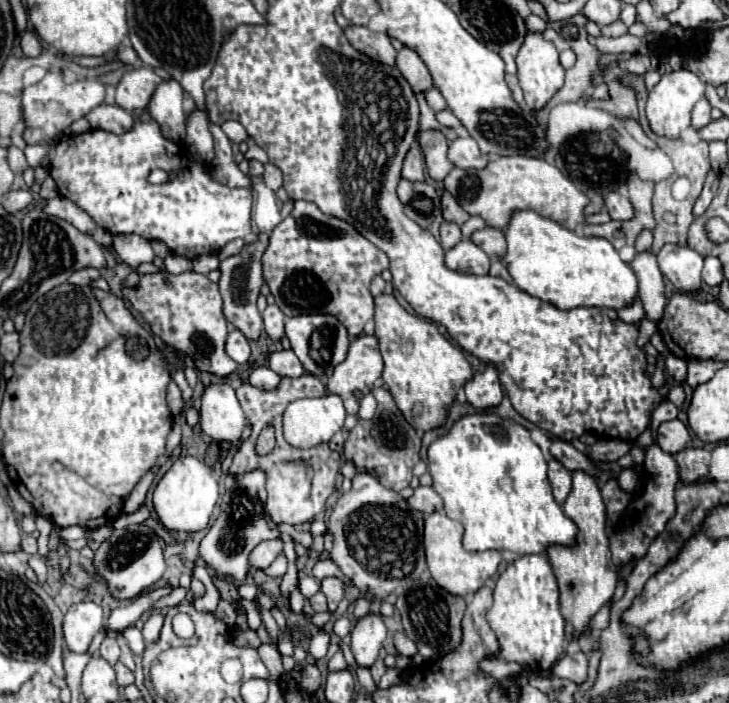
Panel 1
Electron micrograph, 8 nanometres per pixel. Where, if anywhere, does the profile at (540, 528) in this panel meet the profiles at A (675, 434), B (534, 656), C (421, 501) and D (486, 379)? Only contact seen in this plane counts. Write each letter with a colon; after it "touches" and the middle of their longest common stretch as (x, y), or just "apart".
A: apart
B: touches (531, 553)
C: touches (439, 495)
D: touches (486, 410)

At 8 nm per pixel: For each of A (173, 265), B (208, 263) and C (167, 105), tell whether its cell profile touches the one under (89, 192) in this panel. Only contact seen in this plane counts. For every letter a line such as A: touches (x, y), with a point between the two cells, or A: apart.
A: touches (181, 255)
B: touches (204, 254)
C: touches (162, 132)

